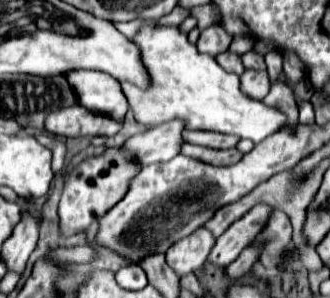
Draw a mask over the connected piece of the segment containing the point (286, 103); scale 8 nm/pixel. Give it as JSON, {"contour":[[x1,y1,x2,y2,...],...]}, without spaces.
{"contour":[[273,82,269,94,263,98,267,106,281,106,281,110,287,114,287,126,295,126,299,122,299,108,293,90,283,82]]}

